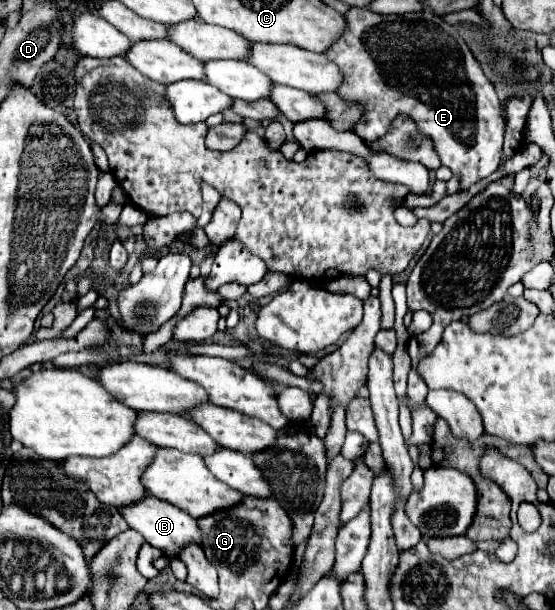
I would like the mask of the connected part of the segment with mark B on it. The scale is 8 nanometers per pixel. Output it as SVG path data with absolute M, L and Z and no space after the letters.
M146 496L144 500L132 504L132 506L124 506L120 508L122 516L126 518L128 526L136 532L140 532L148 544L152 544L154 548L162 550L166 556L180 556L182 548L186 548L186 544L198 544L202 546L202 536L200 536L200 528L198 528L198 522L184 510L160 500L160 498L154 498L154 496Z

